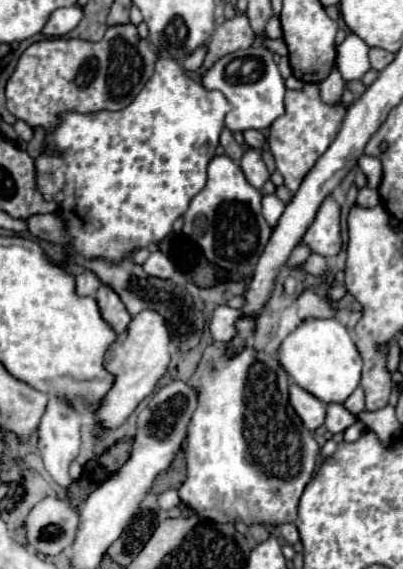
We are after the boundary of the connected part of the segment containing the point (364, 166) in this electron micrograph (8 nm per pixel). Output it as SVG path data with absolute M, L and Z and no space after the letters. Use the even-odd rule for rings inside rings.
M362 155L358 159L358 167L362 169L362 173L366 175L368 179L368 187L370 189L378 189L380 185L380 179L382 179L382 165L376 157L368 157L368 155Z

